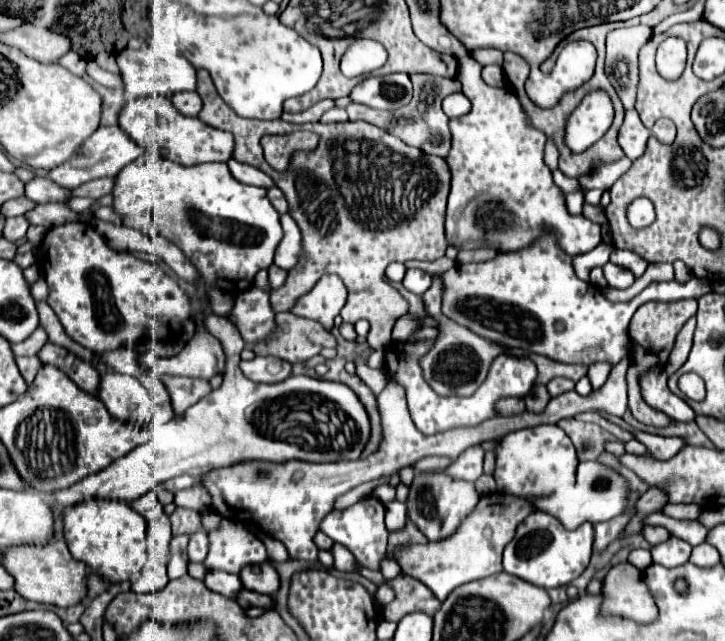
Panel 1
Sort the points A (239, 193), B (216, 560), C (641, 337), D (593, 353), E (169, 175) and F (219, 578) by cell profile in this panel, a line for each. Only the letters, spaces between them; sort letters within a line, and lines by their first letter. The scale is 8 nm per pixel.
A E
B
C
D
F

